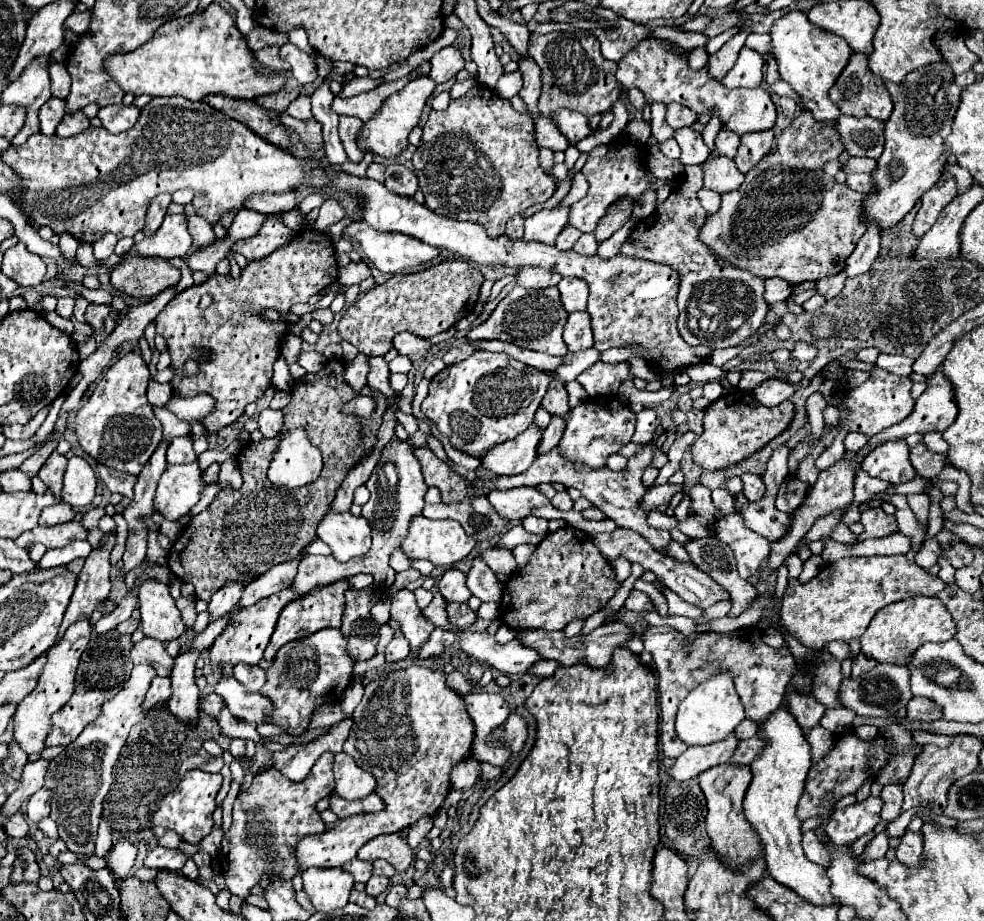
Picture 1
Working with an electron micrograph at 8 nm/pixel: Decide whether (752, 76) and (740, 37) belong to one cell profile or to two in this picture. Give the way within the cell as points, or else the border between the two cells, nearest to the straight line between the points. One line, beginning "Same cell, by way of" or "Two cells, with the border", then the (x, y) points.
Two cells, with the border (721, 80), (735, 66), (739, 52), (745, 46)

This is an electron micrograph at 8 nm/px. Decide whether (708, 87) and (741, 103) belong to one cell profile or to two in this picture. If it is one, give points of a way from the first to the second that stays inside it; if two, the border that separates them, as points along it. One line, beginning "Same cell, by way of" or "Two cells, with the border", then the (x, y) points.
Same cell, by way of (720, 100)

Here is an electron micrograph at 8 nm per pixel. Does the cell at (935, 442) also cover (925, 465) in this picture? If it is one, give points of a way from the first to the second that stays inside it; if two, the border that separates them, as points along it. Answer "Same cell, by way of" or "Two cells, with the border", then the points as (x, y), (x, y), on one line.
Two cells, with the border (923, 442), (924, 445), (930, 451), (932, 451), (932, 453), (947, 456)

